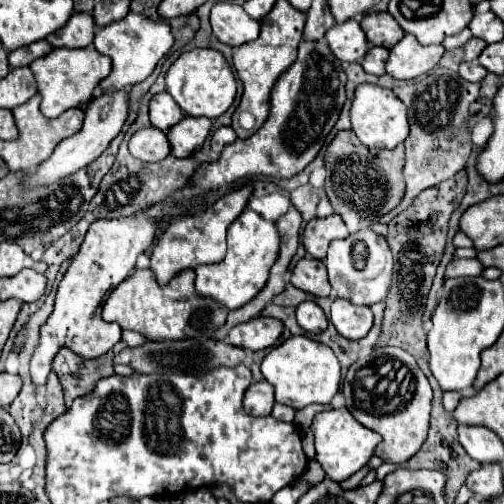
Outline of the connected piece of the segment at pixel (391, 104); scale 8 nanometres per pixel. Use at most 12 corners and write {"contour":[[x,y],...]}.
{"contour":[[359,85],[351,123],[369,149],[409,135],[407,107],[393,91]]}

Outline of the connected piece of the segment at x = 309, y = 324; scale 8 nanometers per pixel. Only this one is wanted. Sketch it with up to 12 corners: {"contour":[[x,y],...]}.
{"contour":[[313,301],[297,307],[297,323],[309,333],[323,333],[327,317]]}

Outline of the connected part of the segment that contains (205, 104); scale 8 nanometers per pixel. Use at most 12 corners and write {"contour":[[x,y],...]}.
{"contour":[[215,49],[185,51],[167,93],[185,115],[215,119],[237,81]]}

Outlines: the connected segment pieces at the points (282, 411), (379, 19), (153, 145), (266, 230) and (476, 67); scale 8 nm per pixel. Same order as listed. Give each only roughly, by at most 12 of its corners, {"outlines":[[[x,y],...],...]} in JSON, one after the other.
{"outlines":[[[275,403],[271,415],[281,421],[293,421],[295,409]],[[387,11],[365,15],[361,29],[387,49],[405,35]],[[147,127],[133,133],[129,151],[145,163],[171,153],[163,131]],[[245,209],[221,263],[195,269],[195,293],[249,303],[279,253],[273,221]],[[477,61],[461,63],[459,75],[465,81],[481,81],[487,69]]]}

